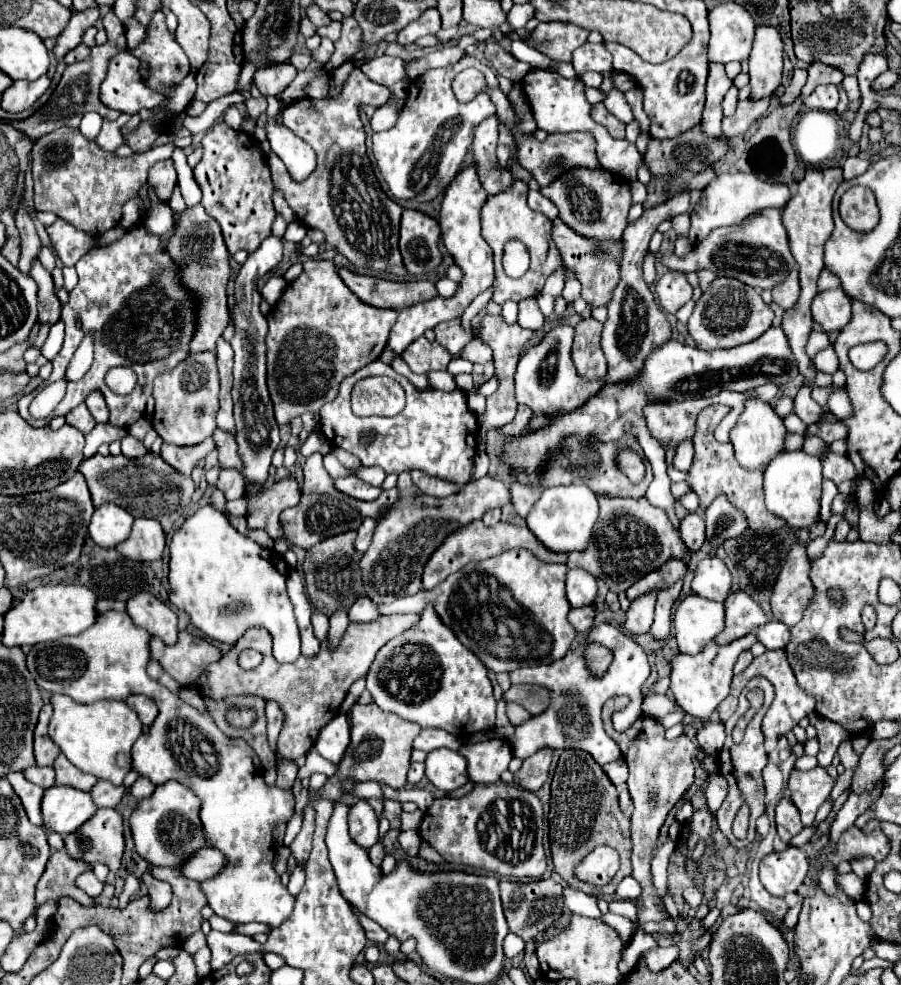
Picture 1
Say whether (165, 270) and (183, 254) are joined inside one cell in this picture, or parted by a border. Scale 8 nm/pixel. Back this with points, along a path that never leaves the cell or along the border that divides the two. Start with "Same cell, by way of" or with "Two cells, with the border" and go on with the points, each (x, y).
Two cells, with the border (164, 247), (164, 251), (180, 268), (182, 285), (188, 291), (192, 291), (194, 297), (196, 297), (196, 316)

